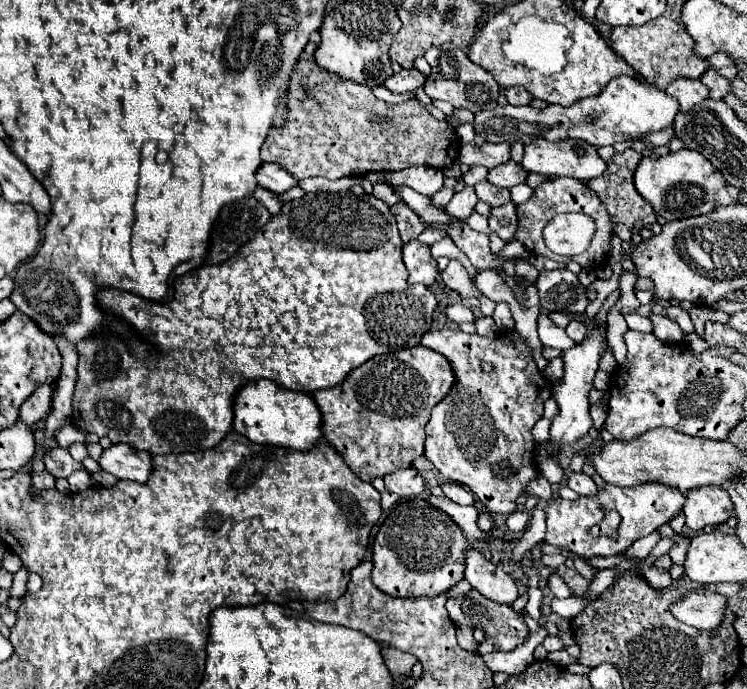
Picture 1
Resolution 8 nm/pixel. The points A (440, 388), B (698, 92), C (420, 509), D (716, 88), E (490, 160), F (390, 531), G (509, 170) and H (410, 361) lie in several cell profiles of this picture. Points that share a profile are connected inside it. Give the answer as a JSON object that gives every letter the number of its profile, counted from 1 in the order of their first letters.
{"A":1,"B":2,"C":3,"D":4,"E":5,"F":3,"G":6,"H":1}

